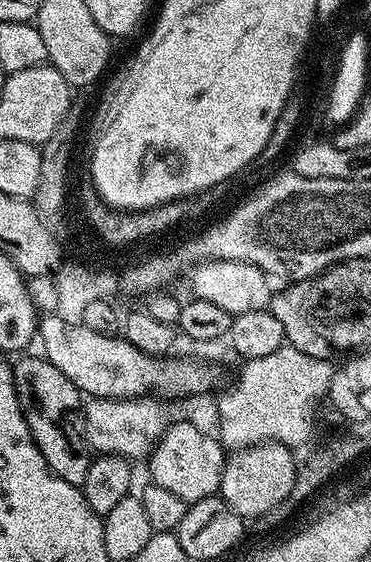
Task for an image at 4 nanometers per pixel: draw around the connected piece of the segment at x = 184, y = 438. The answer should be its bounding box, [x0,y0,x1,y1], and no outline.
[148,422,227,505]

